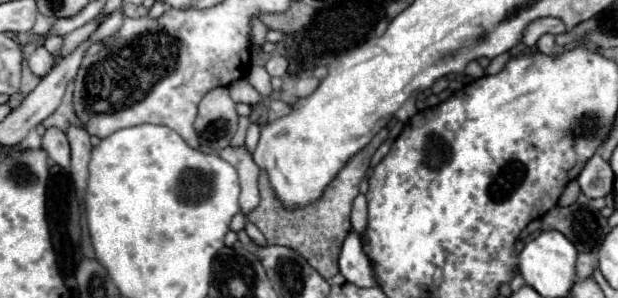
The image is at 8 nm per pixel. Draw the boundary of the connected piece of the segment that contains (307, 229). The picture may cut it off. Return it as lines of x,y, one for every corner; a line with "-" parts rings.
381,129
367,147
363,147
359,153
355,153
347,161
347,165
343,165
343,169
335,175
335,181
331,181
331,185
327,185
327,189
323,191
323,197
319,197
319,201
313,201
311,205
305,205
299,209
287,209
275,197
275,193
271,193
271,183
267,181
267,173
261,171
261,175
259,175
261,203
247,219
253,221
261,229
261,233
267,239
267,245
283,245
283,247
293,249
295,253
305,257
307,263
325,279
337,275
339,273
337,259
341,253
341,245
343,245
347,231
351,229
349,215
351,215
353,199
359,195
359,183
369,169
369,161
373,157
373,153
387,139
387,135
389,135
387,129

